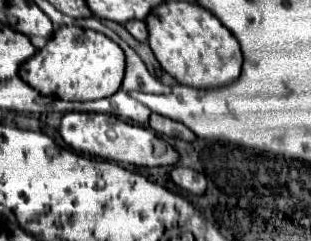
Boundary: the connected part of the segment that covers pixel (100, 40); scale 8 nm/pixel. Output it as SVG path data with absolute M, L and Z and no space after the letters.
M61 26L47 40L45 48L37 50L35 56L21 66L19 76L41 94L59 100L87 102L115 94L121 88L123 70L125 70L125 54L105 34L83 30L77 26Z

